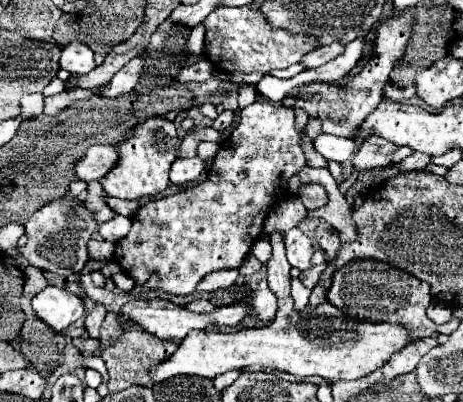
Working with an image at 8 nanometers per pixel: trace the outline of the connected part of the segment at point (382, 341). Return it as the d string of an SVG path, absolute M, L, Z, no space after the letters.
M279 232L271 234L271 244L273 256L267 262L267 282L279 298L277 320L273 320L273 324L269 326L247 328L235 334L205 330L189 332L177 352L169 360L161 362L161 366L153 368L151 376L155 378L155 382L163 382L179 374L199 374L205 378L215 378L217 374L241 370L251 364L285 370L299 378L321 376L327 380L357 380L385 366L395 352L403 350L411 342L407 330L401 324L369 324L363 320L355 320L343 314L339 308L333 308L333 304L329 302L323 302L317 308L307 306L303 312L293 312L293 298L289 292L291 266L285 260L285 248L281 244Z

